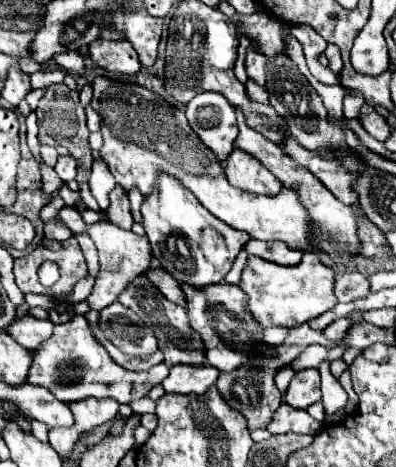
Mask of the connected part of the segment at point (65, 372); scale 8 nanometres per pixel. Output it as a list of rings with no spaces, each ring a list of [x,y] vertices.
[[[75,316],[65,324],[57,324],[51,340],[43,342],[33,357],[27,382],[47,388],[61,402],[75,402],[83,398],[115,398],[121,404],[145,398],[149,390],[161,384],[169,374],[165,364],[157,364],[151,370],[129,372],[117,366],[107,350],[95,340],[89,322],[83,316]]]

